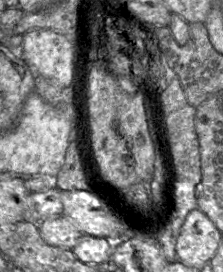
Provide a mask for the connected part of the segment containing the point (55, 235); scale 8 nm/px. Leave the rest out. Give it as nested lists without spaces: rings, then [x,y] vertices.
[[[63,215],[46,218],[38,223],[38,227],[41,237],[47,244],[70,250],[83,235],[77,226]]]

